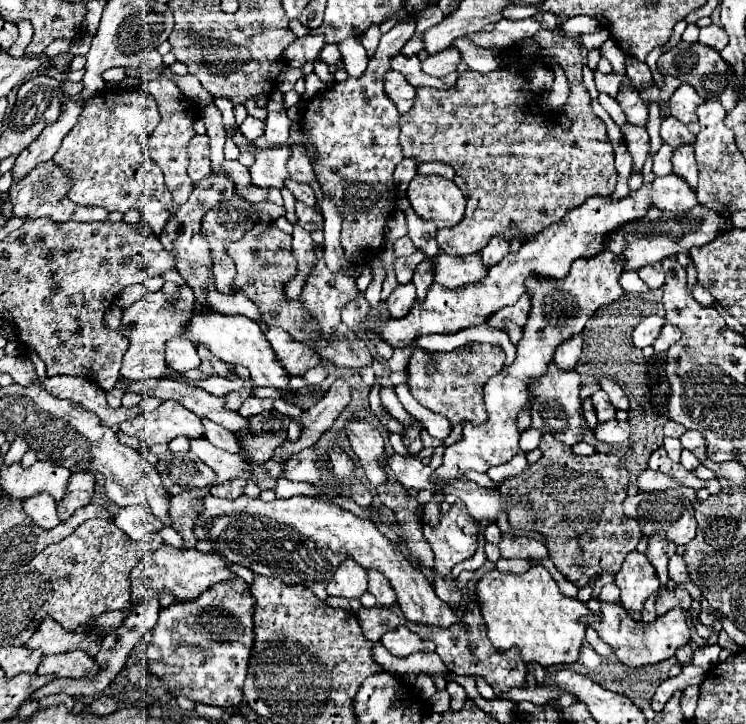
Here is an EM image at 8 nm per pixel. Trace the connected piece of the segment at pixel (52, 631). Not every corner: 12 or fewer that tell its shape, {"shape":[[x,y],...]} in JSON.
{"shape":[[46,618],[24,646],[44,656],[84,650],[96,656],[94,632],[68,632]]}

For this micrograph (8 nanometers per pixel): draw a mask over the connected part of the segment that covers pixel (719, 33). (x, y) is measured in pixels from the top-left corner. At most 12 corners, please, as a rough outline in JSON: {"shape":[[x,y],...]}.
{"shape":[[700,28],[700,42],[720,52],[728,44],[724,28]]}

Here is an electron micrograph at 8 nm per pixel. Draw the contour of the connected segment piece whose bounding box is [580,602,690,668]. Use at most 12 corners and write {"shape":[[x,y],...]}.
{"shape":[[620,604],[580,620],[630,668],[690,642],[688,610],[634,622]]}

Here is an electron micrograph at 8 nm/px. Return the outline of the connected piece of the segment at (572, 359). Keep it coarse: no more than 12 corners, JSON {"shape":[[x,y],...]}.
{"shape":[[582,336],[564,340],[554,352],[558,368],[572,370],[580,358]]}

